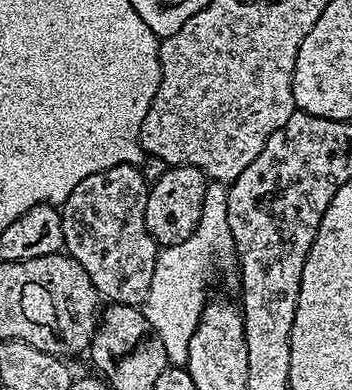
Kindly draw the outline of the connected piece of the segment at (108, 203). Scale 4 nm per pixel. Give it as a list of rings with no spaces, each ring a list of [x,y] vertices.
[[[119,163],[110,169],[102,169],[102,173],[94,173],[78,181],[78,185],[74,185],[74,193],[70,193],[70,197],[66,197],[59,208],[64,234],[63,250],[74,261],[78,261],[78,265],[82,265],[86,273],[90,273],[90,281],[94,281],[101,296],[116,305],[125,303],[131,307],[140,307],[150,293],[150,281],[154,281],[158,245],[146,229],[149,186],[137,164]]]

